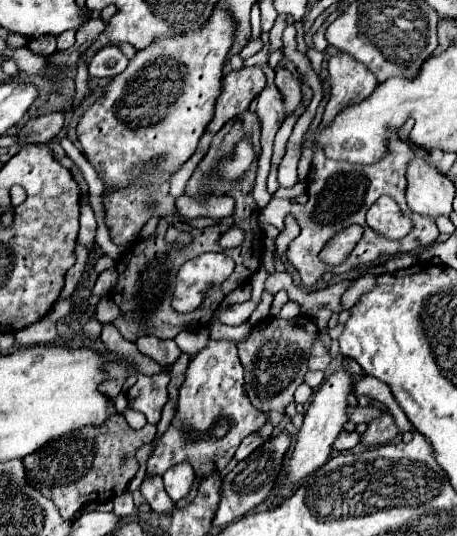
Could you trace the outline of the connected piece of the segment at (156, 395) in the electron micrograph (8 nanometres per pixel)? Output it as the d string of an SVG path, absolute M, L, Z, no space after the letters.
M161 372L155 376L139 374L139 380L127 390L129 406L143 412L149 424L157 424L161 410L167 404L167 384L169 374Z

